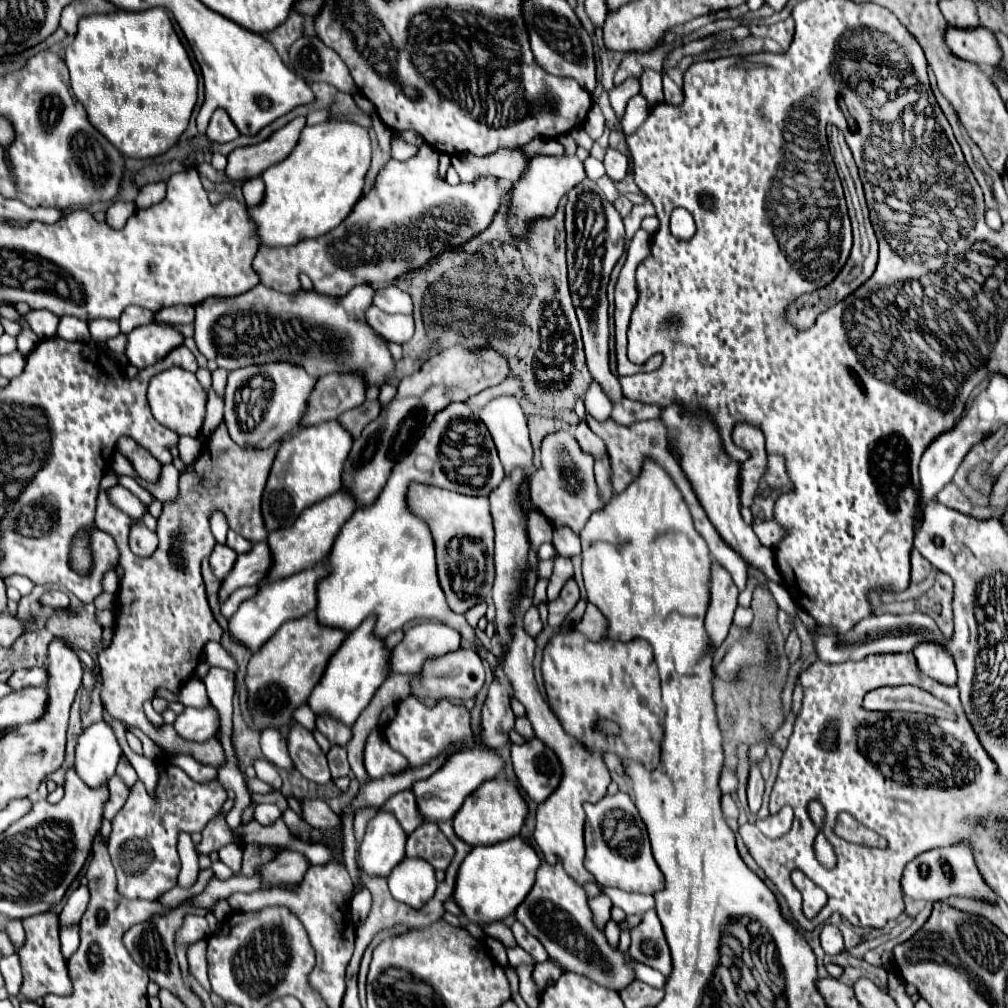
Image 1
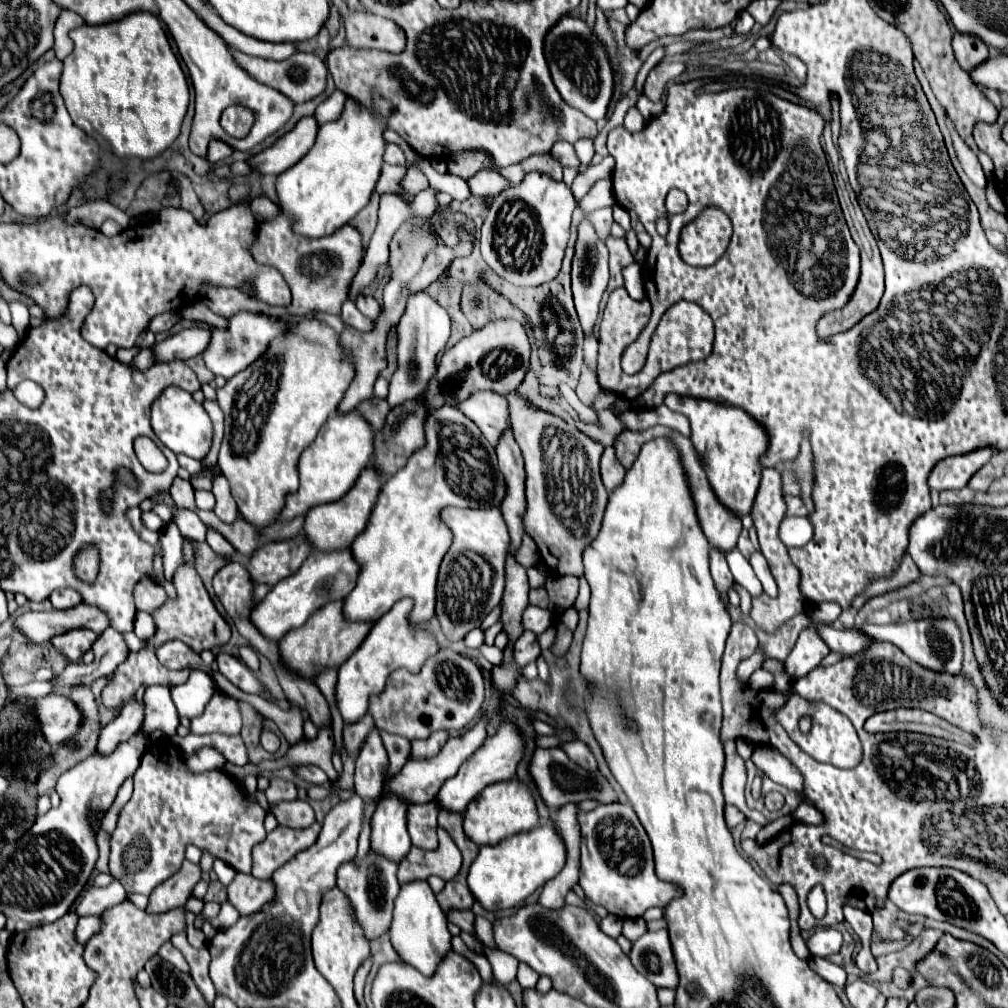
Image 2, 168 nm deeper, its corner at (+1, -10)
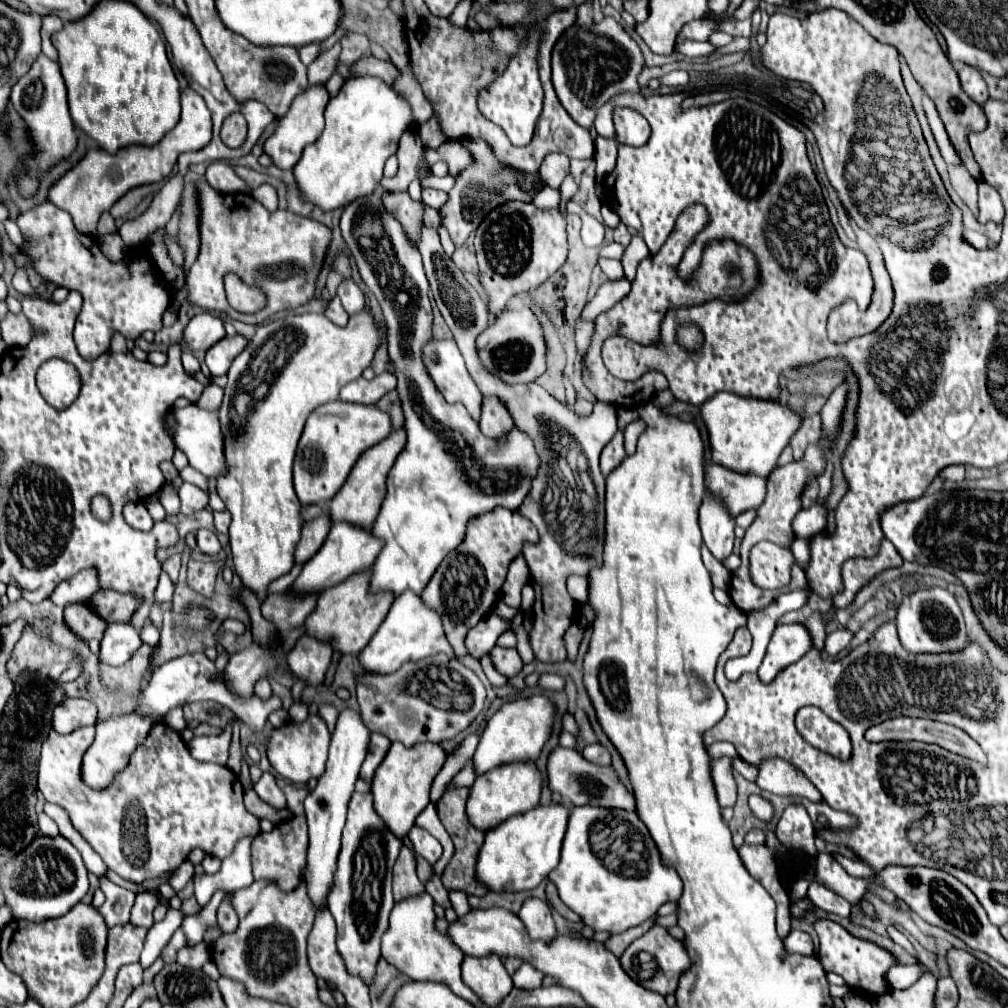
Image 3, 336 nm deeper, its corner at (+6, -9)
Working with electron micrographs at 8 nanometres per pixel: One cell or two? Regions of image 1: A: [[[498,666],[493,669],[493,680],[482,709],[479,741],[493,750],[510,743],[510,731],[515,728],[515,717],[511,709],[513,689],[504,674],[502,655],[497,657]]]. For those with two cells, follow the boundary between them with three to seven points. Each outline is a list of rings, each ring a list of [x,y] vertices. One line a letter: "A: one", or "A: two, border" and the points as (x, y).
A: one

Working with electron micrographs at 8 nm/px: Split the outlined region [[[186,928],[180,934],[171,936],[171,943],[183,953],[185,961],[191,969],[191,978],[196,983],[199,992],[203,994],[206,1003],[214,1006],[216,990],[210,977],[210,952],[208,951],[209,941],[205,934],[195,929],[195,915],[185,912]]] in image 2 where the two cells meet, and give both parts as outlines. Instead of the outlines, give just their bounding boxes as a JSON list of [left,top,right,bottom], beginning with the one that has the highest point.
[[185,912,209,949],[170,930,216,1006]]

